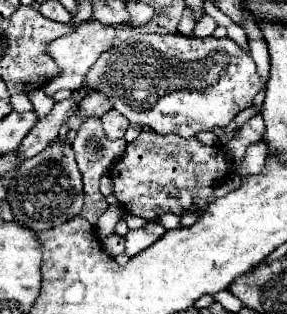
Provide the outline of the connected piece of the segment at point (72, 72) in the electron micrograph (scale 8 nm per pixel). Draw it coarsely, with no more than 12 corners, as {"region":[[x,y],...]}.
{"region":[[100,22],[78,24],[50,44],[60,66],[46,96],[78,90],[116,32]]}

